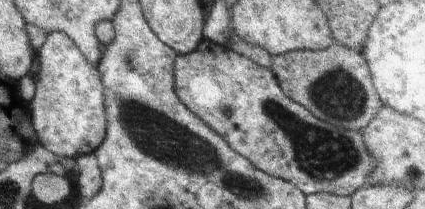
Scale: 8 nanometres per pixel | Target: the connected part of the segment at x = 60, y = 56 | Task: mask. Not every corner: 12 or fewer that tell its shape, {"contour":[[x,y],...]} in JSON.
{"contour":[[25,28],[39,55],[20,135],[55,154],[94,153],[105,86],[63,32]]}

